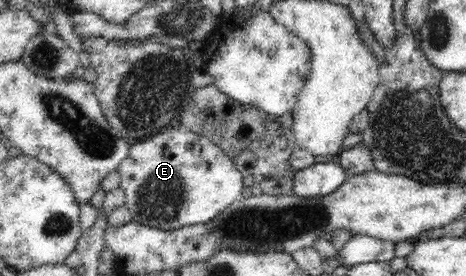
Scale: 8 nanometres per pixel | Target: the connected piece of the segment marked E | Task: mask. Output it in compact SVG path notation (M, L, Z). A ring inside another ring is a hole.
M174 124L160 131L154 137L136 141L130 147L128 158L118 166L119 187L125 192L125 207L139 224L152 226L160 230L178 230L184 226L198 226L210 222L222 210L238 198L242 198L242 177L234 162L208 138L202 138L194 132L188 132Z

